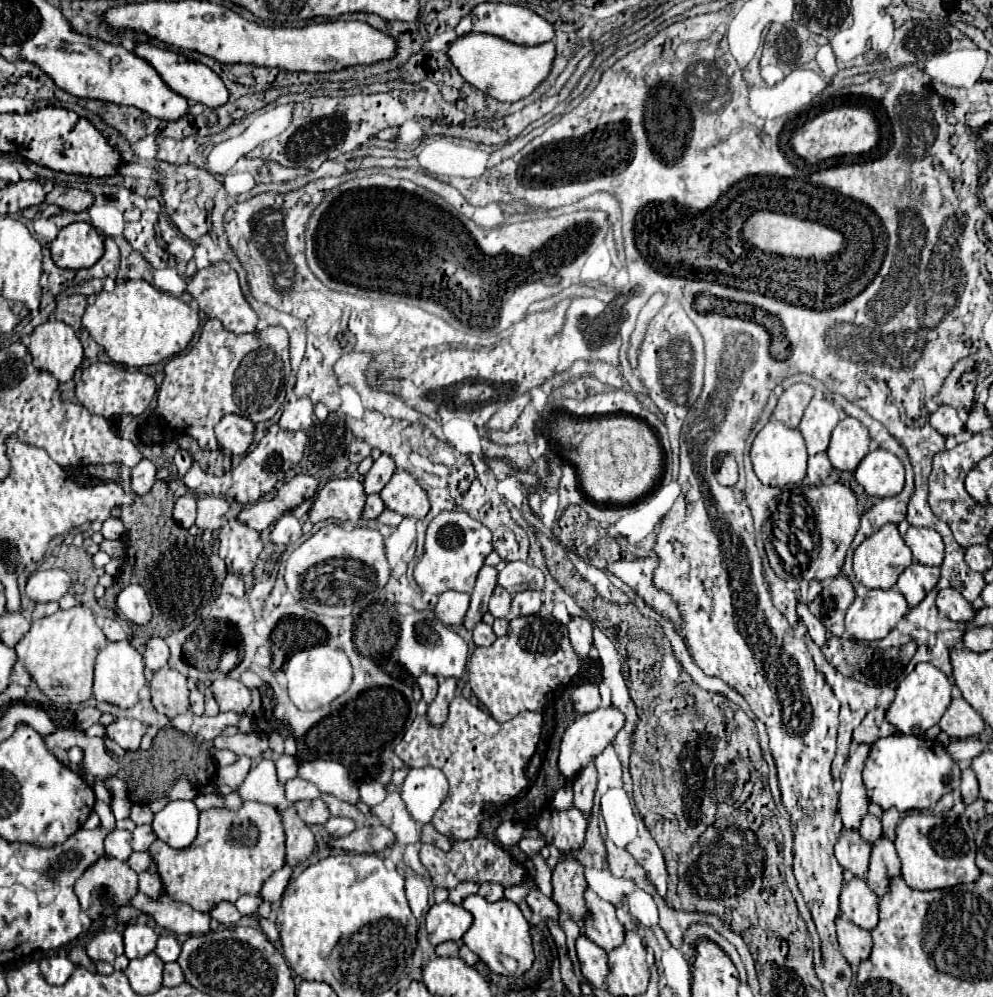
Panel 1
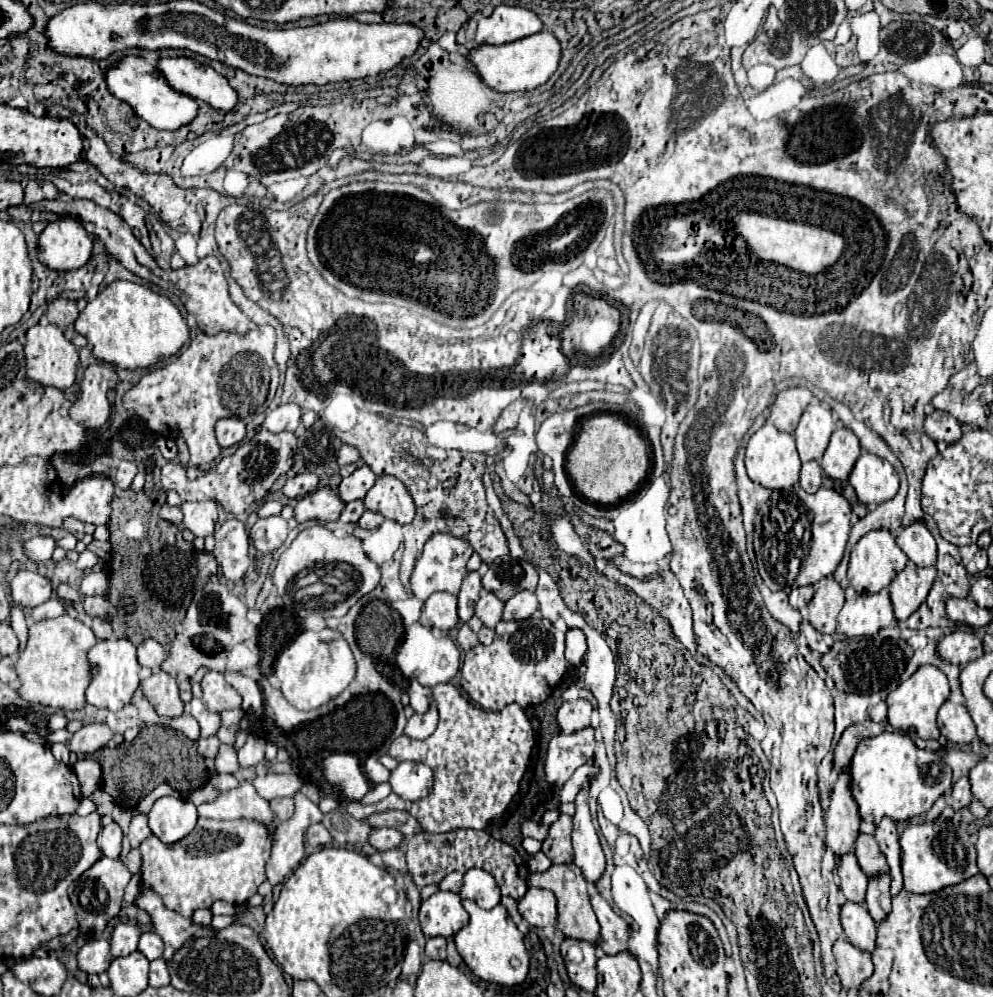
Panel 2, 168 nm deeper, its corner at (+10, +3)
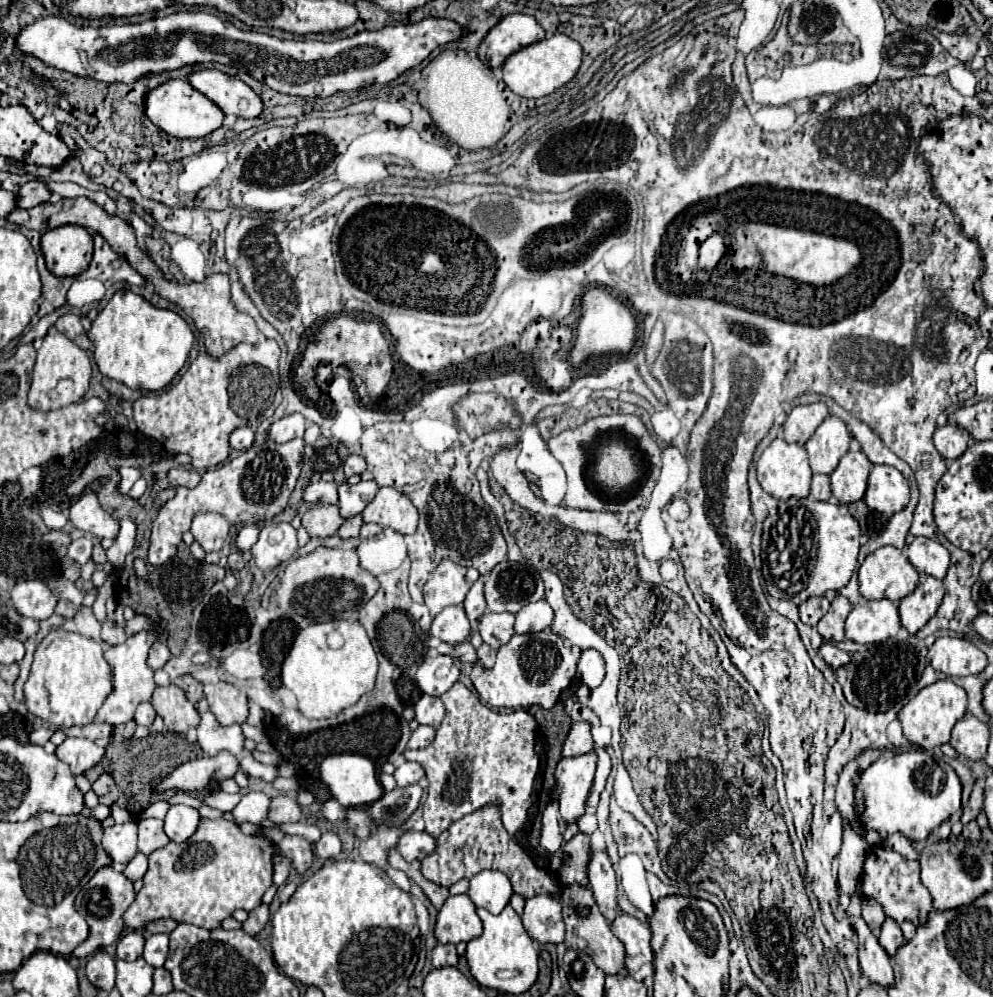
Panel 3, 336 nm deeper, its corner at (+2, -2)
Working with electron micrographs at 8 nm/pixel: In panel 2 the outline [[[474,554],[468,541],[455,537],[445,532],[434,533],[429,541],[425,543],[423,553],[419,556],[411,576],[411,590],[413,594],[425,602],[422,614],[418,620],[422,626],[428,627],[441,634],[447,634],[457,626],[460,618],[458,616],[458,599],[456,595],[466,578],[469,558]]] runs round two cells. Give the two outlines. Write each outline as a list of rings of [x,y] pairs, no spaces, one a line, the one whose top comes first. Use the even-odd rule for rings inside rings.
[[[445,532],[434,533],[425,543],[423,553],[415,564],[413,576],[411,576],[413,594],[421,602],[426,602],[427,598],[434,592],[448,592],[448,594],[458,595],[462,582],[468,573],[466,564],[468,564],[472,554],[474,552],[468,541]]]
[[[434,592],[427,598],[418,620],[422,626],[428,627],[441,634],[447,634],[457,626],[460,618],[458,616],[458,599],[456,595],[448,592]]]

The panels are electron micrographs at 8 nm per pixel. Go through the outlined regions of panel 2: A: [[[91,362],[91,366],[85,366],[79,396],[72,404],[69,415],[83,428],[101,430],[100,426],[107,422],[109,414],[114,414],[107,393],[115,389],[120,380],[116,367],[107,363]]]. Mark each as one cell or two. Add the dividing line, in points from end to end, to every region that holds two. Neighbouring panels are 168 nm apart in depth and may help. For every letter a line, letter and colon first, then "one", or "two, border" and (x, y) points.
A: one

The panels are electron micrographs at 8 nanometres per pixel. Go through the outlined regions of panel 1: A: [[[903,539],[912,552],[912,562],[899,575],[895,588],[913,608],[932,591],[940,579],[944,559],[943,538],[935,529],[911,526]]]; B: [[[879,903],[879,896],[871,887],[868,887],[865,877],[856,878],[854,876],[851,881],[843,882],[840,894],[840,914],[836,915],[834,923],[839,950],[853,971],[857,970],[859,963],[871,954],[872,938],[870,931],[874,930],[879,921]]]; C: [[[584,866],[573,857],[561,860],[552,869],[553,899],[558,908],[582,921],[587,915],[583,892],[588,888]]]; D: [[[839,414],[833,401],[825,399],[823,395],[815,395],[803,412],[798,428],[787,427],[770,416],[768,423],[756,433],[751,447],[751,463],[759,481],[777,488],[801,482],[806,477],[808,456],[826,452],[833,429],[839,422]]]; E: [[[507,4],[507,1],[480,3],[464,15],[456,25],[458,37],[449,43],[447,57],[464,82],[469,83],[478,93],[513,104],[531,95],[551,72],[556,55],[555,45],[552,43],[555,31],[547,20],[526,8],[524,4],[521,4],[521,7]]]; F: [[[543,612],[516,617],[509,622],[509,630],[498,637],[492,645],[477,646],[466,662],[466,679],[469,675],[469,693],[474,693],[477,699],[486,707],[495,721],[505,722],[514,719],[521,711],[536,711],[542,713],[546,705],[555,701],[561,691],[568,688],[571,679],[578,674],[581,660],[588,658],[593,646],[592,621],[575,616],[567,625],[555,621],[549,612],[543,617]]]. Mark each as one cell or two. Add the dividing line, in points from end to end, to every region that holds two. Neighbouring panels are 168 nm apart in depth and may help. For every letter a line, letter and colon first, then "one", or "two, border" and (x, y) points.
A: two, border (913, 559), (918, 560), (922, 564), (939, 566)
B: two, border (840, 914), (854, 923), (869, 932)
C: one
D: two, border (798, 427), (804, 441), (808, 455)
E: two, border (458, 36), (471, 31), (486, 32), (528, 46), (551, 41)
F: two, border (566, 625), (569, 642), (581, 659)

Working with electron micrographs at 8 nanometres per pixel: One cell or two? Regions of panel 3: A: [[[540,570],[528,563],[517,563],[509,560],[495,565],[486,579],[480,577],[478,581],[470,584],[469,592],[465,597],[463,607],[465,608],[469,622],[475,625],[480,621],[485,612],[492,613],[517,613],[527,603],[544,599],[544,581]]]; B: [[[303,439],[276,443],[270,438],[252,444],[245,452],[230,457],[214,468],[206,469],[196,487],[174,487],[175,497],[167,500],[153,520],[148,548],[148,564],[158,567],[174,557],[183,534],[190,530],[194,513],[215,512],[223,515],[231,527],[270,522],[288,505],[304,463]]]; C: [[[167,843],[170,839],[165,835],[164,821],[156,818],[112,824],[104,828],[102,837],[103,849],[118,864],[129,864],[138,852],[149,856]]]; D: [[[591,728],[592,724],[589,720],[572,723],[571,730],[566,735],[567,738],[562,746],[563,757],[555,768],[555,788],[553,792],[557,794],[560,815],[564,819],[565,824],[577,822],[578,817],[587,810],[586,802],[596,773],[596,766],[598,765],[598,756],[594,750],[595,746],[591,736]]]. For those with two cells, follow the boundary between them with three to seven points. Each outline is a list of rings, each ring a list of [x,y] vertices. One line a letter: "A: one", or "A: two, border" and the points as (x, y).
A: two, border (485, 579), (483, 582), (483, 594), (487, 610)
B: one
C: two, border (137, 820), (137, 836), (138, 851)
D: two, border (594, 750), (571, 756), (563, 756)

